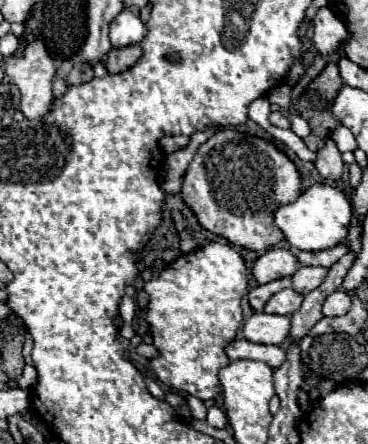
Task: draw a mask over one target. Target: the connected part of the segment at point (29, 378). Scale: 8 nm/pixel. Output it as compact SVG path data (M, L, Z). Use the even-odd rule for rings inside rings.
M25 366L22 378L17 379L18 386L21 389L28 390L35 386L37 382L37 372L33 366Z

